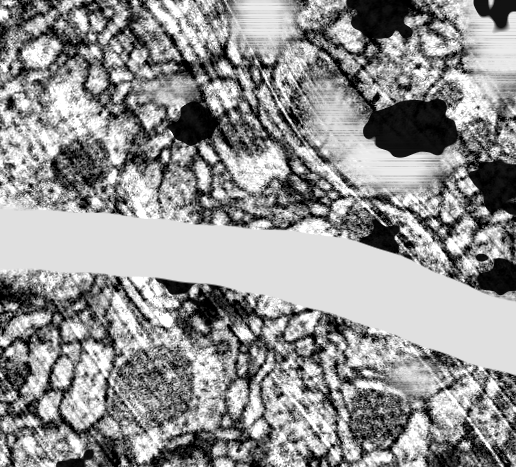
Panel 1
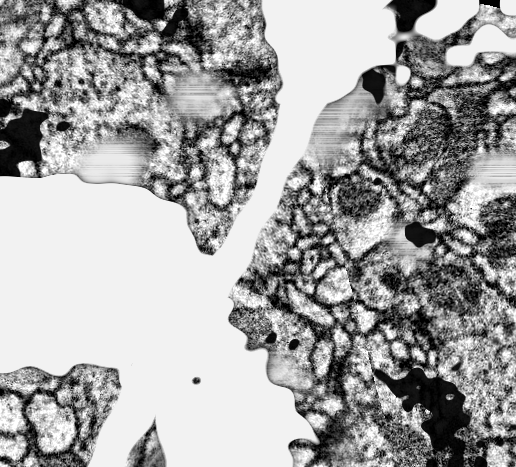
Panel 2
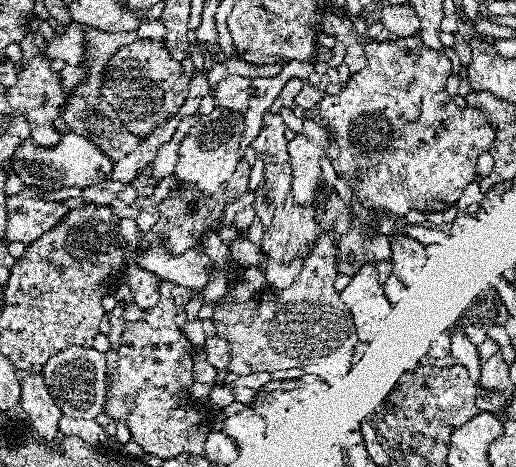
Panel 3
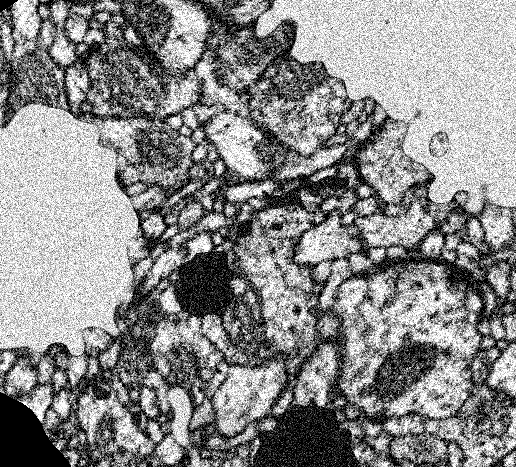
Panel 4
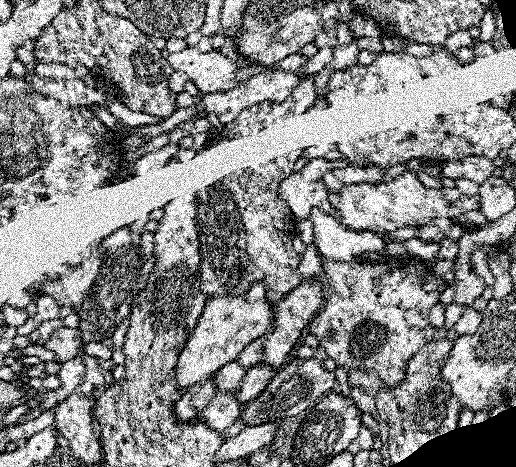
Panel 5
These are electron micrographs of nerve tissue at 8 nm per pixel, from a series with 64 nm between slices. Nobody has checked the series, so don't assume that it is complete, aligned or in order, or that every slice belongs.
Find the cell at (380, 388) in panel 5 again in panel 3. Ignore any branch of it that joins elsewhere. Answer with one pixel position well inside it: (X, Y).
(513, 127)

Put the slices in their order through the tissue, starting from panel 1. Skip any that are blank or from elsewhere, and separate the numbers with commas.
1, 3, 2, 4, 5

